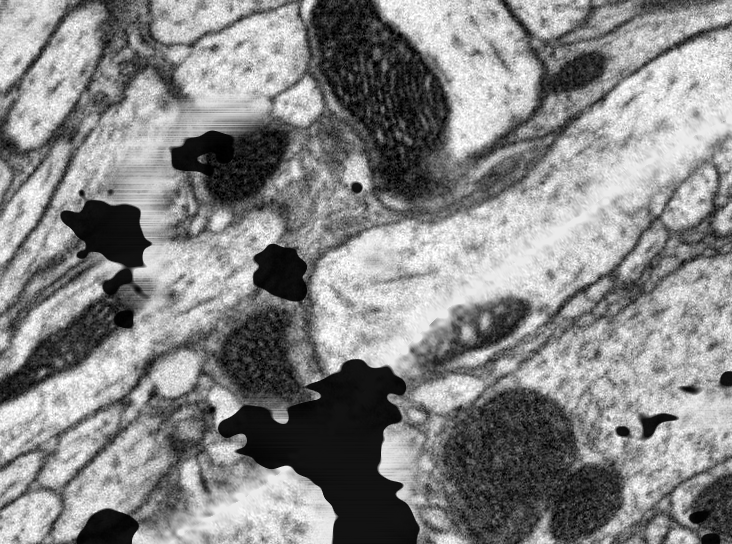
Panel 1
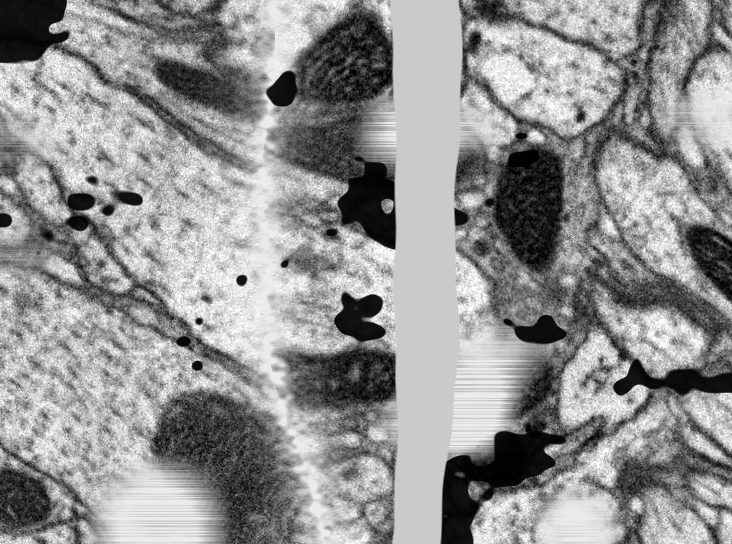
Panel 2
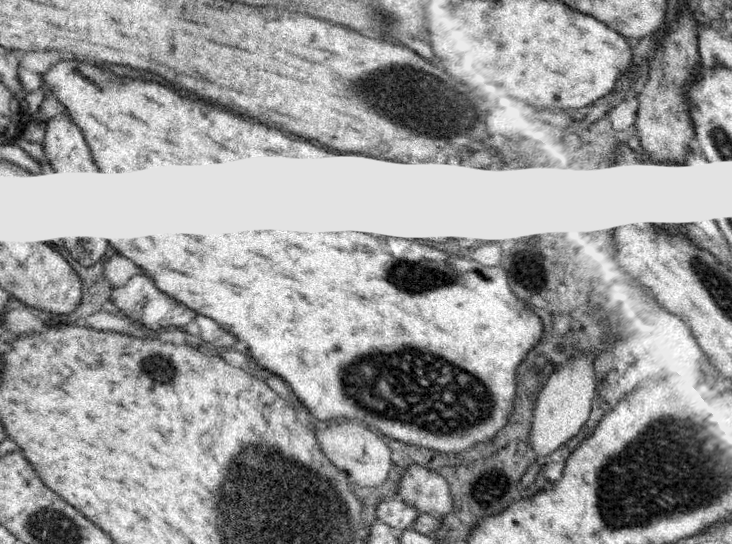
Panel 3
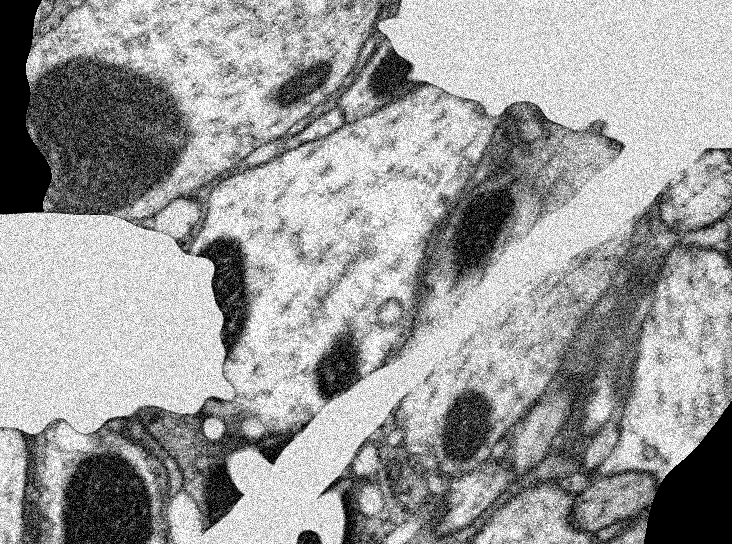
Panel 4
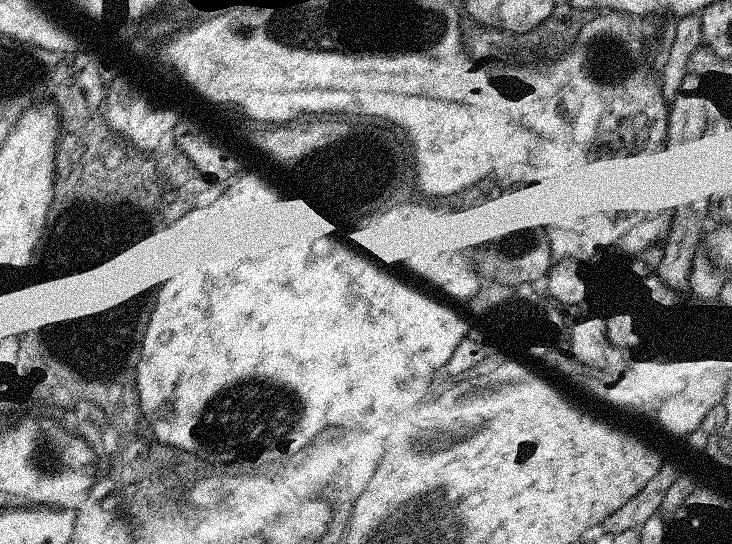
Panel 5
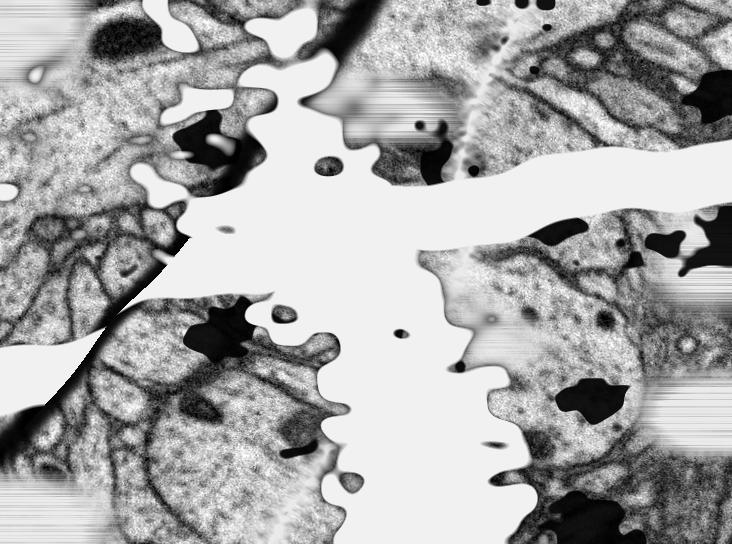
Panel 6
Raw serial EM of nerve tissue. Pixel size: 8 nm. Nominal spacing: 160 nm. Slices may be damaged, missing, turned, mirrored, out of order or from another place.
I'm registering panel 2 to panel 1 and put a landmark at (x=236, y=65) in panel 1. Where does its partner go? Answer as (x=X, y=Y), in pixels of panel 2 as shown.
(x=524, y=73)

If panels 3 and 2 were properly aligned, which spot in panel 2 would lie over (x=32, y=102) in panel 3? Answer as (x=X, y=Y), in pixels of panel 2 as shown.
(x=21, y=125)

